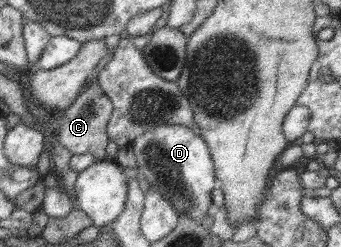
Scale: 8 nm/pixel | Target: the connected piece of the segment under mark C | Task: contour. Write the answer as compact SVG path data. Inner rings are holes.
M93 82L82 89L65 111L58 113L60 116L50 127L56 130L59 145L70 151L72 155L88 153L95 159L95 162L103 161L103 158L106 157L105 146L109 139L106 125L111 113L112 104L109 102L109 98L103 94L99 84Z

